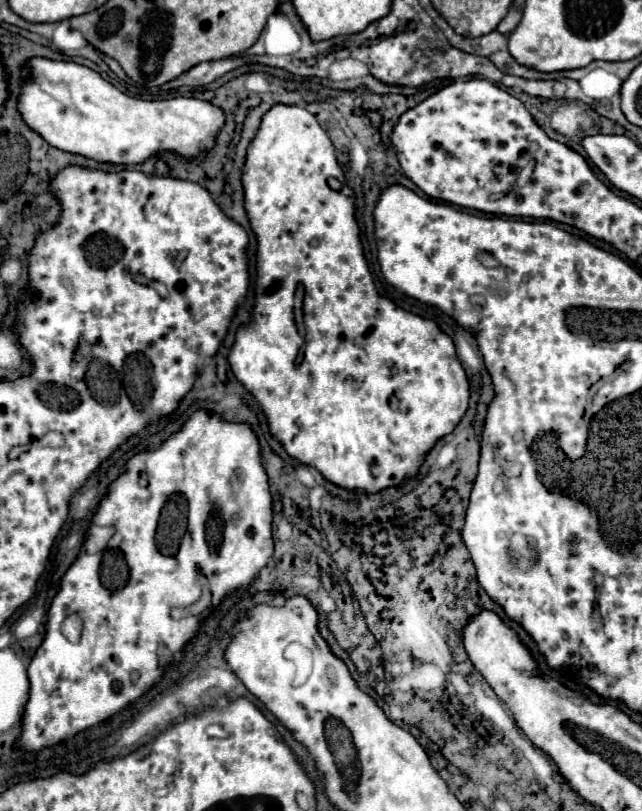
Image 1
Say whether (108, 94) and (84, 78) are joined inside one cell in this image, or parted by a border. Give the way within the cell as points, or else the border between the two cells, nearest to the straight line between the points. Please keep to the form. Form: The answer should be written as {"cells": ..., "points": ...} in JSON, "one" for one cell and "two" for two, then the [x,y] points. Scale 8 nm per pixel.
{"cells":"one","points":[[96,87]]}

